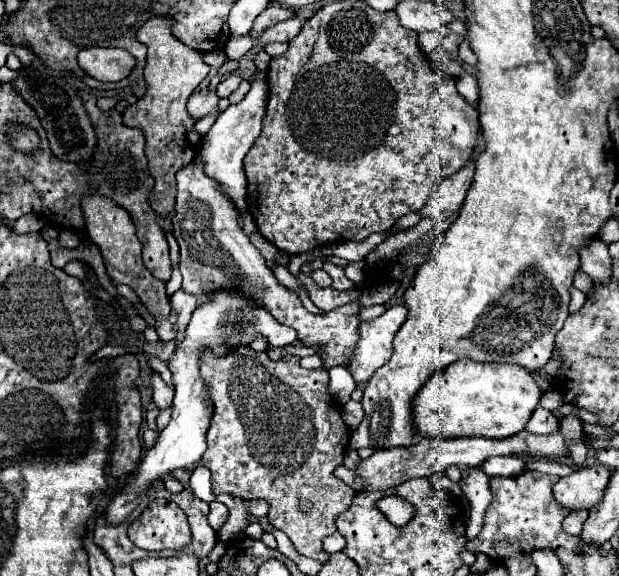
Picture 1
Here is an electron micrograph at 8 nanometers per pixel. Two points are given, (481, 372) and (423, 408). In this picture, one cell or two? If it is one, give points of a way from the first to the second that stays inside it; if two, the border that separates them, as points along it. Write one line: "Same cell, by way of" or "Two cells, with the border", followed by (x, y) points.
Same cell, by way of (453, 399)

